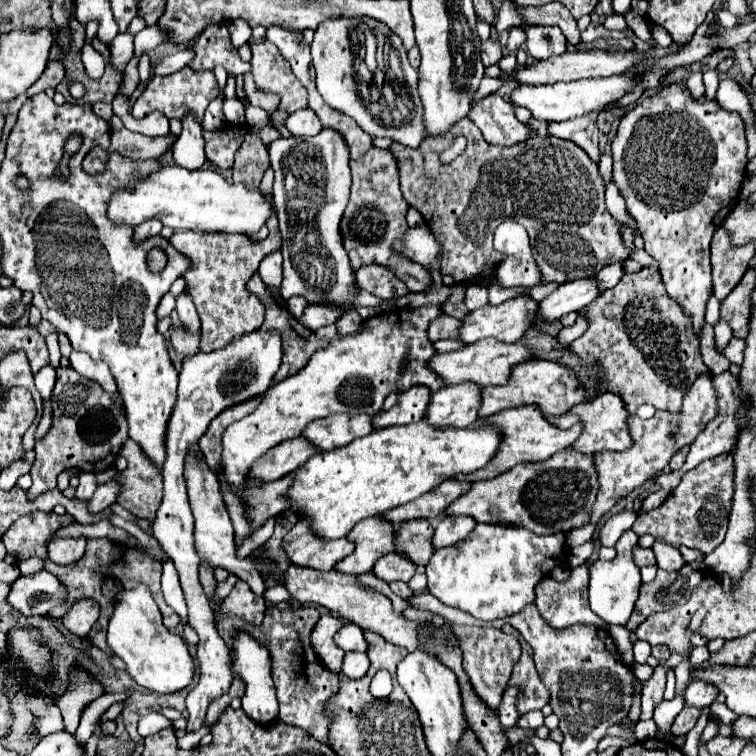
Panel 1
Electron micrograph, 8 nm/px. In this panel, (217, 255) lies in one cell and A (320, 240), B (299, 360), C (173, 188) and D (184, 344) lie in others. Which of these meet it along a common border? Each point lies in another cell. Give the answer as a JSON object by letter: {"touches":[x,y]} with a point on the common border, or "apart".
{"A":{"touches":[280,238]},"B":{"touches":[258,298]},"C":{"touches":[239,233]},"D":{"touches":[199,342]}}

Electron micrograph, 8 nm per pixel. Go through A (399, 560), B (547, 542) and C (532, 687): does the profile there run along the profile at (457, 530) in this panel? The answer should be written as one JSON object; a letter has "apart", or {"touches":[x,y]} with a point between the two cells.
{"A":"apart","B":{"touches":[458,541]},"C":"apart"}

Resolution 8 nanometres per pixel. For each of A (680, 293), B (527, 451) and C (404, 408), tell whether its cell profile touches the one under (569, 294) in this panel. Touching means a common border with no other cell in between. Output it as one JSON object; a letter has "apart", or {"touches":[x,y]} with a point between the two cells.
{"A":"apart","B":"apart","C":"apart"}

